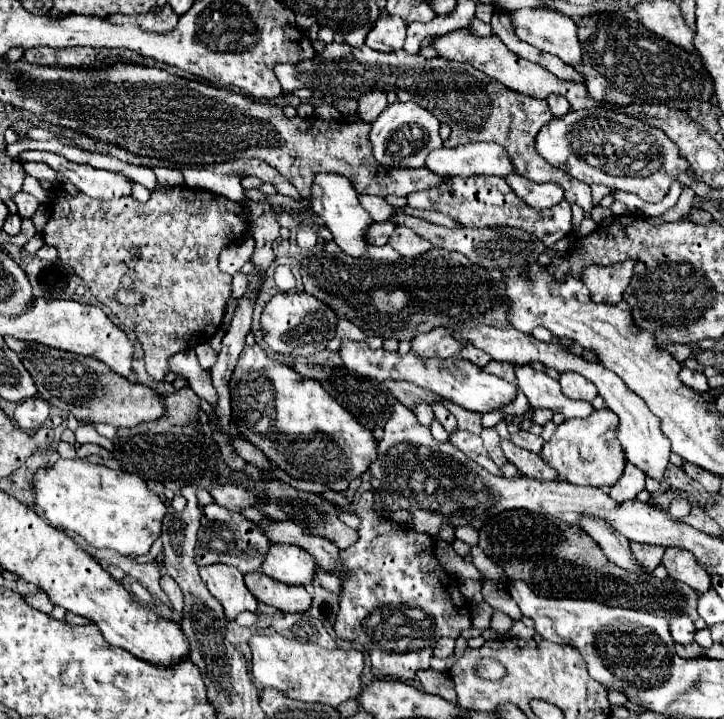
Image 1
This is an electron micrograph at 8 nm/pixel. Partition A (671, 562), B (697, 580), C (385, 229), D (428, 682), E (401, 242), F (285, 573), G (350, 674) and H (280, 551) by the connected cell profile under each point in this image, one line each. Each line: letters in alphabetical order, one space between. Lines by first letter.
A B
C
D
E
F H
G

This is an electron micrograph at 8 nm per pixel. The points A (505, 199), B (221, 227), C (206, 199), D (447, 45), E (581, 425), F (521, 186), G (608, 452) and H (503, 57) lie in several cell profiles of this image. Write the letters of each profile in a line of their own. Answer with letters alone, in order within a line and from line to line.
A
B C
D H
E G
F

